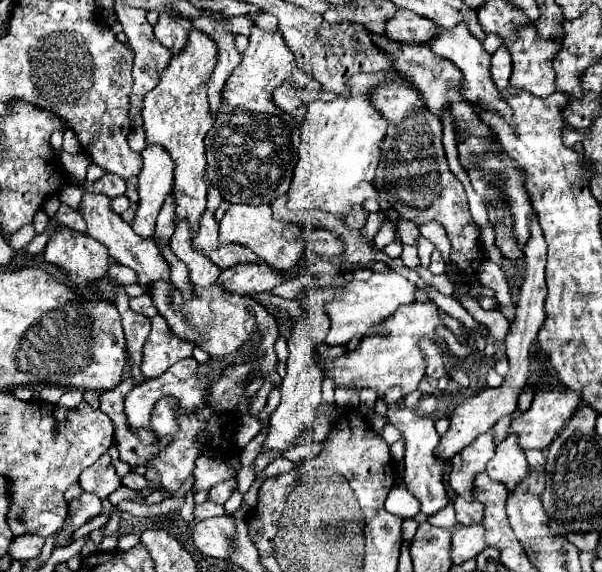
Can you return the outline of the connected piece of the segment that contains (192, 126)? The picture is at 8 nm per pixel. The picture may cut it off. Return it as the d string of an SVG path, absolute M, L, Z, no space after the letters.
M190 30L186 46L178 54L172 54L170 64L160 72L158 86L146 94L144 108L142 108L142 120L144 120L144 130L146 130L146 144L162 144L170 152L172 160L176 162L176 170L174 170L174 174L176 174L174 176L174 182L176 182L174 184L176 218L188 218L192 232L196 232L198 218L206 210L206 188L208 188L208 184L206 184L206 178L204 178L204 170L206 170L204 136L214 124L212 118L210 118L210 112L208 112L206 82L208 82L216 62L218 62L218 44L212 38L208 38L208 34L204 34L200 30Z

